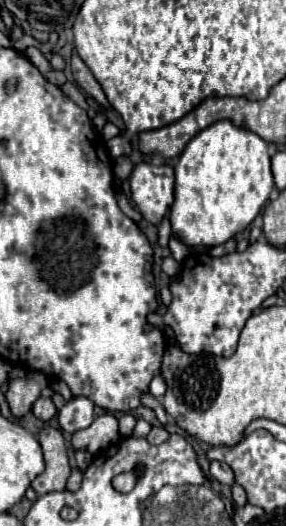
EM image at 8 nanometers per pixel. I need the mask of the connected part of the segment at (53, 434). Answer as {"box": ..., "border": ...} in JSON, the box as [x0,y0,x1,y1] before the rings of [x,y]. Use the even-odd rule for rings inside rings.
{"box":[31,427,71,495],"border":[[[45,427],[39,433],[39,443],[43,447],[47,467],[41,475],[35,477],[31,487],[37,491],[37,495],[45,495],[49,491],[63,491],[71,467],[67,457],[67,445],[61,431],[53,427]]]}

